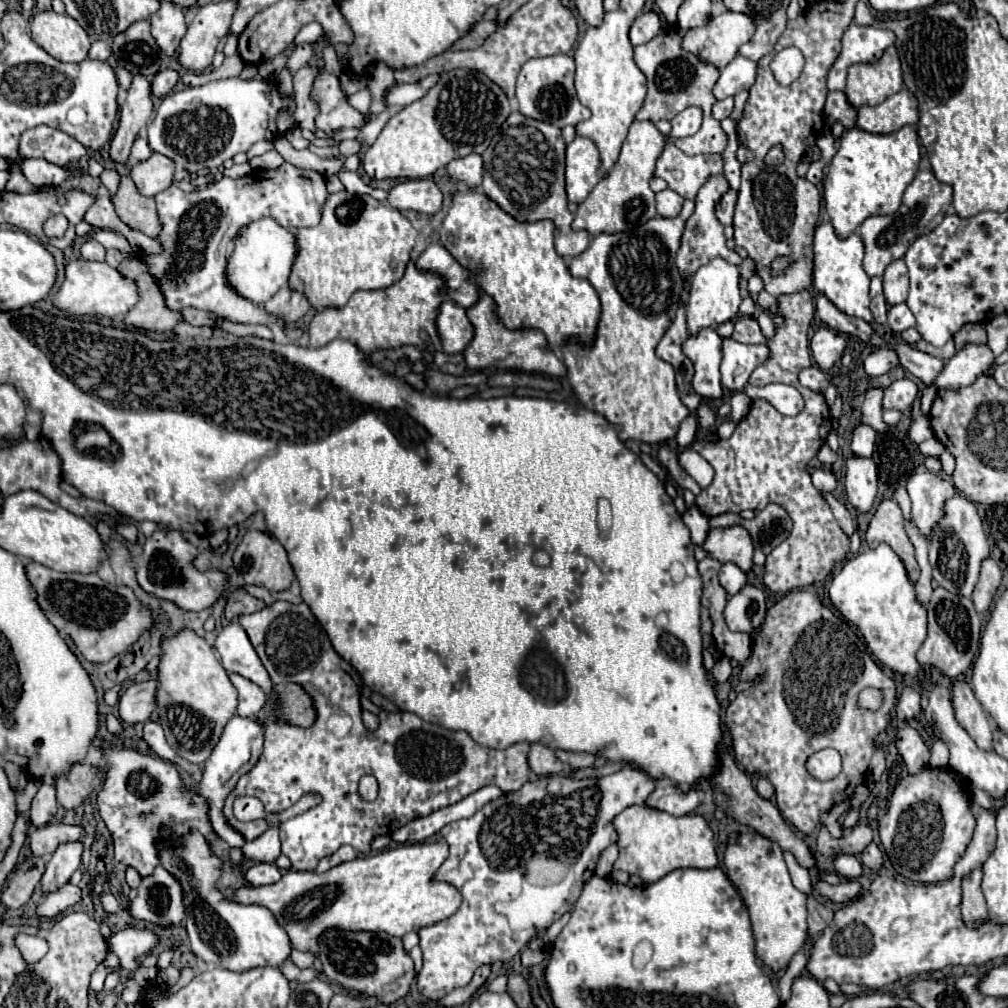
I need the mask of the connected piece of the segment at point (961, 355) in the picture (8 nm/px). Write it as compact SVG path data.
M968 345L946 361L942 375L936 379L938 389L958 391L972 385L980 375L994 367L994 355L986 345Z

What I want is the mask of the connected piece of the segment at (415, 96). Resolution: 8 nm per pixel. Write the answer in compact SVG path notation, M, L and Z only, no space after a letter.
M428 75L424 79L420 79L418 83L392 83L392 87L386 91L384 95L384 103L388 107L406 107L414 101L418 101L422 95L426 95L426 91L436 83L438 75Z

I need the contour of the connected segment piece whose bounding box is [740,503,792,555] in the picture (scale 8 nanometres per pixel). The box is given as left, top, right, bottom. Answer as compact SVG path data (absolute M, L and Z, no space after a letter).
M770 503L762 511L756 511L756 517L750 519L750 521L740 519L740 523L750 533L754 547L762 549L766 555L778 543L782 543L792 531L790 515L776 503Z

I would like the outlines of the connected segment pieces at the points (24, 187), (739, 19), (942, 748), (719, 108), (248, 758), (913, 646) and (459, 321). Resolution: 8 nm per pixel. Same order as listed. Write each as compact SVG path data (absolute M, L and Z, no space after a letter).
M14 171L6 183L6 191L12 191L12 193L26 193L26 191L36 191L38 187L34 187L32 183L26 181L26 177L20 173L20 171Z
M724 11L720 15L712 15L706 25L686 31L682 47L722 69L738 55L740 45L744 45L754 31L756 23L750 15Z
M942 741L934 743L928 767L932 767L932 769L946 769L948 767L948 747Z
M726 97L726 99L722 99L722 101L716 101L716 103L714 103L714 109L712 109L714 119L718 119L718 121L726 119L726 117L732 113L732 107L734 107L734 99L732 99L732 97Z
M234 715L228 721L228 725L224 727L224 733L222 733L218 745L214 747L210 759L202 767L202 779L200 779L198 793L204 795L206 801L210 803L210 821L212 821L214 831L230 847L242 847L246 843L246 839L238 831L234 831L234 827L230 827L230 823L224 815L224 801L230 795L230 791L236 787L238 779L256 765L256 761L262 755L262 747L264 747L264 723L260 723L256 717Z
M882 543L876 549L862 551L848 559L842 571L832 579L828 595L836 609L860 629L869 650L882 665L910 679L918 679L920 675L928 677L928 671L916 659L928 635L926 607L918 601L914 583L890 545Z
M444 299L438 311L436 329L444 353L462 353L474 337L474 327L468 321L466 309L458 307L452 299Z

